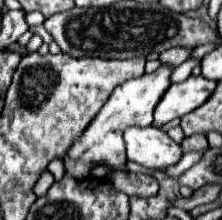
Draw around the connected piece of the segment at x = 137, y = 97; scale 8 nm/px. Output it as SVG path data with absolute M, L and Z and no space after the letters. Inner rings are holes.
M160 66L152 74L144 74L140 78L128 80L120 84L118 88L114 88L114 92L110 94L110 98L106 100L98 116L94 116L94 120L86 126L86 130L68 148L66 158L64 158L64 174L76 180L82 180L82 178L88 178L92 168L98 164L110 164L116 168L124 166L126 152L122 146L122 134L128 126L150 126L152 124L154 108L158 100L162 98L162 92L166 92L166 88L170 86L170 74L172 70L168 66Z

